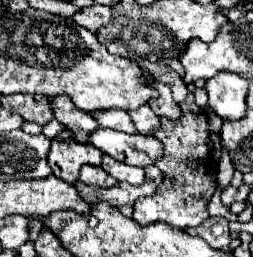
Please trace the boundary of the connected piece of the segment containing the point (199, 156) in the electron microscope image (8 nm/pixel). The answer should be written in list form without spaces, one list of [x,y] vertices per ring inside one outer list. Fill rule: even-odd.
[[[180,103],[182,107],[182,119],[170,121],[166,117],[160,117],[162,127],[158,133],[154,133],[166,149],[166,157],[158,161],[158,167],[166,173],[166,181],[156,189],[154,197],[142,197],[134,203],[134,221],[138,225],[150,225],[156,221],[164,221],[176,229],[188,229],[198,227],[206,217],[206,205],[210,197],[214,195],[216,185],[208,179],[208,163],[210,163],[210,151],[208,151],[208,123],[204,111],[196,103]]]

